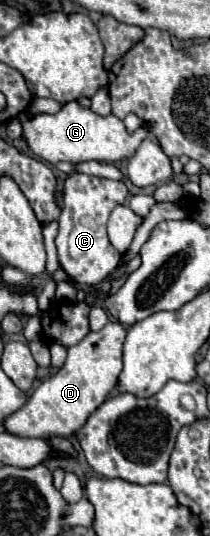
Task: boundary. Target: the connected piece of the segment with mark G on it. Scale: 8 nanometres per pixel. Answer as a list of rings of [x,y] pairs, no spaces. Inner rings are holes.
[[[69,101],[61,105],[61,111],[47,115],[29,115],[29,113],[19,113],[17,119],[23,125],[23,139],[27,141],[29,149],[43,161],[47,163],[59,163],[59,161],[69,161],[69,163],[79,163],[79,161],[105,161],[105,163],[115,163],[125,157],[131,157],[135,149],[141,145],[145,137],[151,137],[151,131],[147,125],[139,127],[135,133],[127,133],[125,125],[121,119],[115,115],[101,117],[93,113],[91,109],[83,107],[79,101]]]

